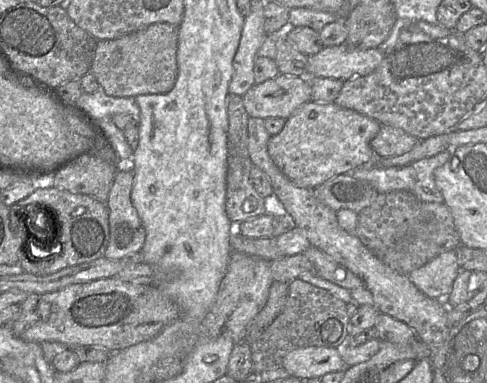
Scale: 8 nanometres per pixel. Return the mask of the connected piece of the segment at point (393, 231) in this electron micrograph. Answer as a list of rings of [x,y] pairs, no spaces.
[[[405,191],[379,194],[374,203],[358,213],[355,234],[384,264],[404,275],[461,245],[451,211],[444,203],[421,202]]]

